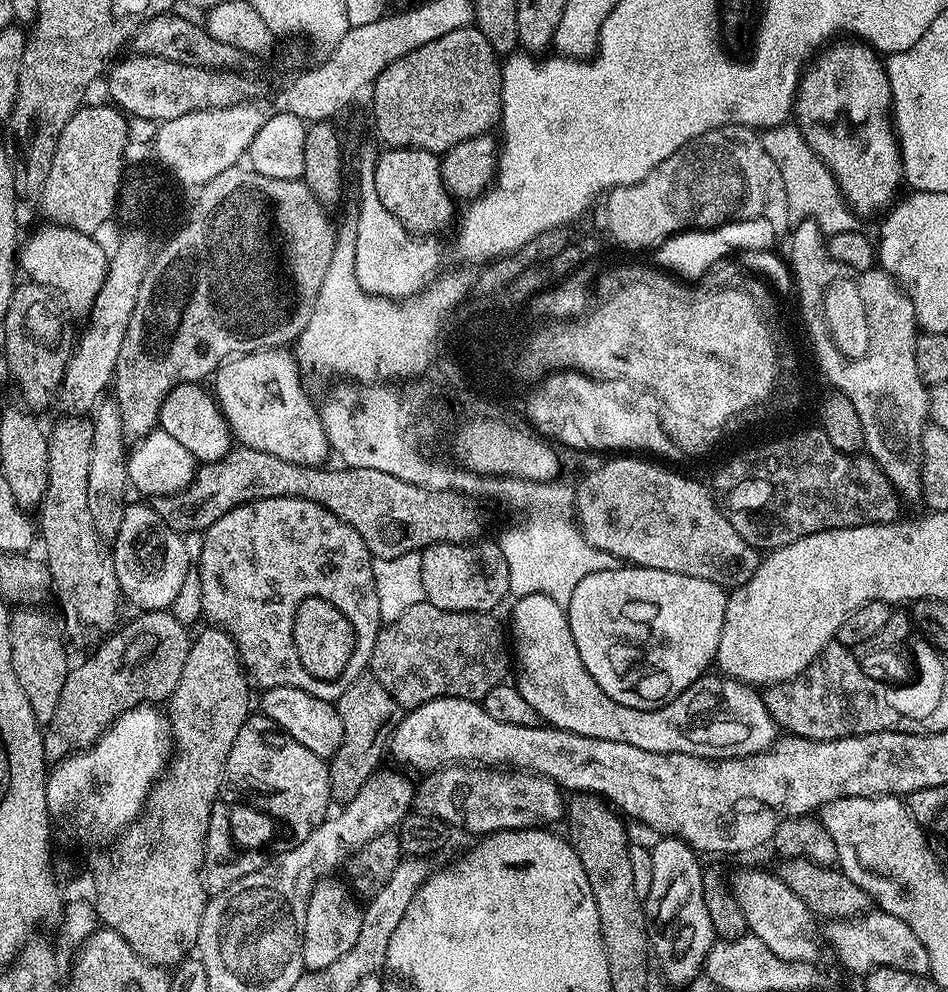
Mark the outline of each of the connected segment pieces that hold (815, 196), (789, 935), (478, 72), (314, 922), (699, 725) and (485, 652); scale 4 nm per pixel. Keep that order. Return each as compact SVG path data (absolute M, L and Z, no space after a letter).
M785 122L773 128L763 129L760 141L766 154L774 158L782 174L782 182L786 186L788 211L793 217L813 220L825 237L861 231L861 219L848 207L848 202L840 193L840 187L832 177L831 170L821 162L795 123Z
M744 868L730 876L730 887L734 898L745 914L746 928L749 933L756 935L766 942L773 952L790 960L799 960L812 944L808 939L812 936L813 912L808 909L806 902L780 881L779 875L763 872L760 868Z
M475 26L450 30L450 34L434 38L434 42L426 42L426 46L418 46L418 50L386 66L370 89L377 134L385 140L385 145L394 148L421 148L443 154L458 146L458 142L491 133L492 123L500 120L501 67L498 54Z
M320 878L312 888L309 895L305 914L304 930L304 967L308 970L325 968L334 962L354 942L358 942L358 934L362 930L364 917L361 905L356 905L357 897L351 887L343 879L325 880Z
M541 593L521 596L515 603L517 604L512 608L510 640L514 645L515 663L516 660L520 663L518 687L522 698L526 698L526 702L530 702L534 710L538 710L545 725L590 738L602 738L606 742L626 742L626 746L638 746L638 750L694 754L707 760L753 756L755 752L767 752L776 743L778 726L768 713L768 707L764 705L763 695L753 685L746 684L743 680L705 674L699 676L689 688L682 690L678 698L662 705L661 708L650 710L638 710L614 702L614 698L605 694L602 686L598 686L598 682L594 682L594 678L586 670L578 654L574 634L568 625L567 611L551 597L543 596Z
M431 602L414 604L397 620L387 621L377 634L373 654L366 660L373 680L377 680L401 706L411 710L443 696L463 700L483 701L484 695L494 686L505 683L510 664L510 648L506 643L506 632L500 629L495 615L487 612L451 612L434 606Z

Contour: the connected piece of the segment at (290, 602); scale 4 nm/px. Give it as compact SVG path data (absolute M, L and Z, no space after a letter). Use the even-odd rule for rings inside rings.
M268 498L268 504L272 506L268 506L268 510L260 500L243 504L222 514L214 526L204 529L198 561L201 610L205 617L212 619L210 621L215 627L228 632L236 643L240 663L253 685L260 684L261 689L294 686L323 700L335 702L347 689L344 684L320 684L320 678L306 671L295 650L295 611L304 599L310 598L308 592L324 592L324 588L328 588L324 580L332 580L332 576L356 576L356 568L364 568L364 576L360 576L360 580L368 580L368 567L373 564L374 557L366 542L362 542L358 530L342 526L341 520L338 530L346 534L338 542L338 550L330 550L330 546L322 544L326 526L322 526L316 518L314 524L310 524L310 536L292 536L290 542L276 542L276 536L272 536L268 542L256 542L256 534L268 530L262 528L262 524L274 522L268 520L268 512L274 510L274 498ZM250 530L254 534L254 542L250 542ZM226 538L240 542L226 542Z

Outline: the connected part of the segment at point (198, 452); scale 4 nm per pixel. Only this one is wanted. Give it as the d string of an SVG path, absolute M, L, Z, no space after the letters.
M198 382L176 386L163 400L159 427L173 435L186 450L190 450L199 463L208 463L220 461L230 452L234 446L234 437L215 397L203 388Z

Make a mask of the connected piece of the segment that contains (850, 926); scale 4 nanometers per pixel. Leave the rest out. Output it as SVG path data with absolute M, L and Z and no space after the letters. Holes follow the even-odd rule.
M868 910L859 918L836 918L831 921L828 940L836 956L848 968L867 974L877 968L896 968L916 975L929 973L929 954L913 928L889 912ZM852 948L856 953L852 956Z

